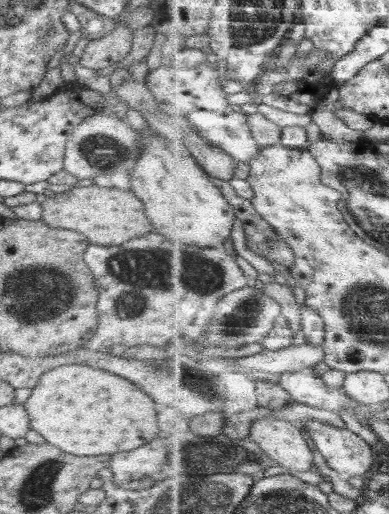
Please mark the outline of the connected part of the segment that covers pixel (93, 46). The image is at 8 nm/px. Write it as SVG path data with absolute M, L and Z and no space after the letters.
M117 25L104 38L90 40L85 46L79 63L91 70L101 70L114 65L125 58L132 48L134 30L127 26Z

